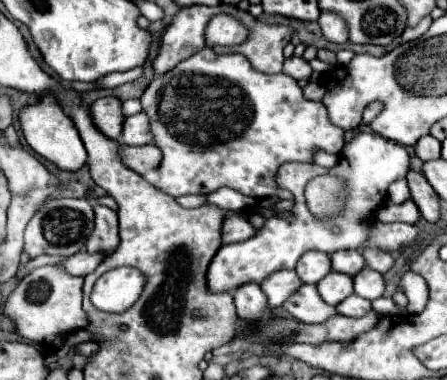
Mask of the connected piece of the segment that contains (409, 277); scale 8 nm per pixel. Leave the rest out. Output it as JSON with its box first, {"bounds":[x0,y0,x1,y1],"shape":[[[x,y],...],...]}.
{"bounds":[400,272,428,314],"shape":[[[406,272],[400,286],[404,288],[404,294],[408,296],[408,314],[418,314],[424,310],[428,302],[428,286],[424,278],[416,272]]]}

